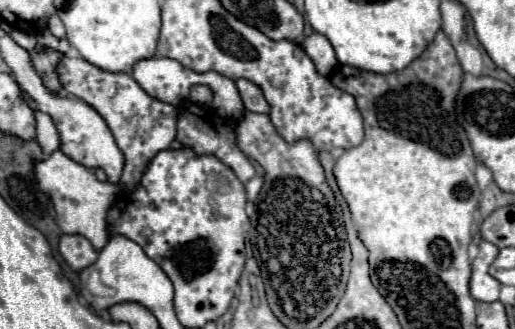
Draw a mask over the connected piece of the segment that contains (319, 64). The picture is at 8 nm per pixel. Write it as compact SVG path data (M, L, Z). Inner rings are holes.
M321 33L309 35L301 45L303 45L305 53L313 59L313 63L315 63L315 67L317 67L317 71L319 71L321 75L325 75L325 77L331 75L333 69L339 65L331 43L329 43Z

